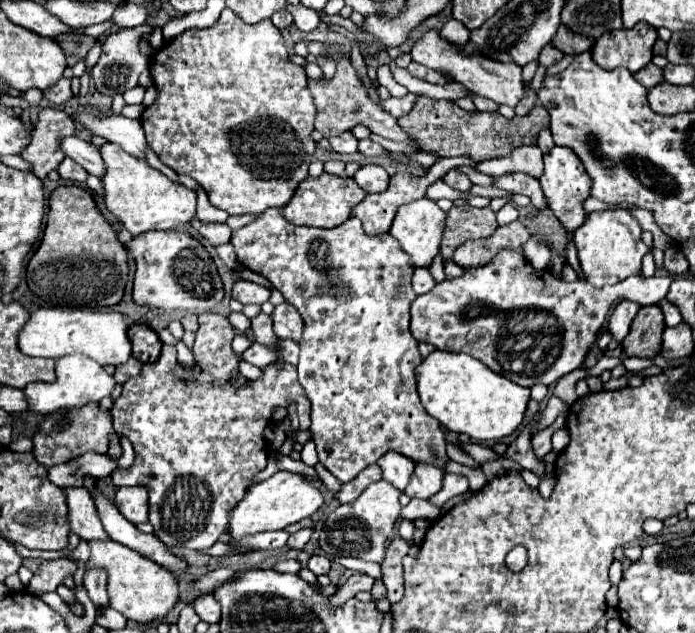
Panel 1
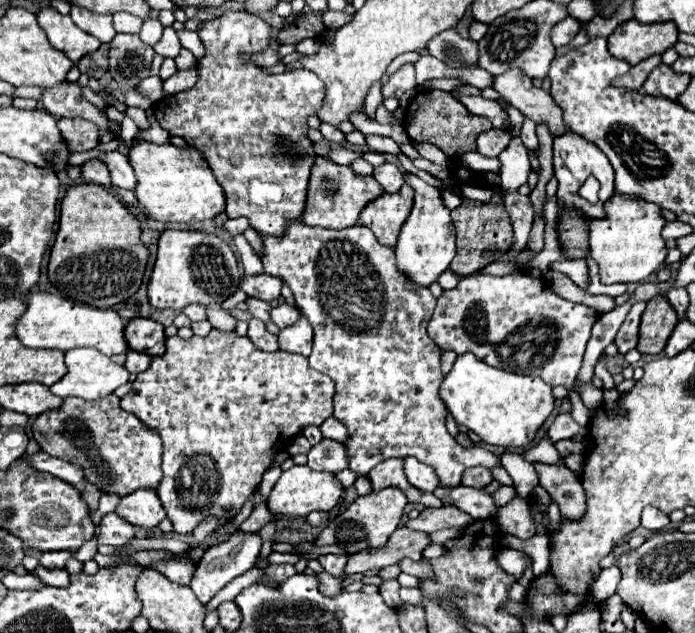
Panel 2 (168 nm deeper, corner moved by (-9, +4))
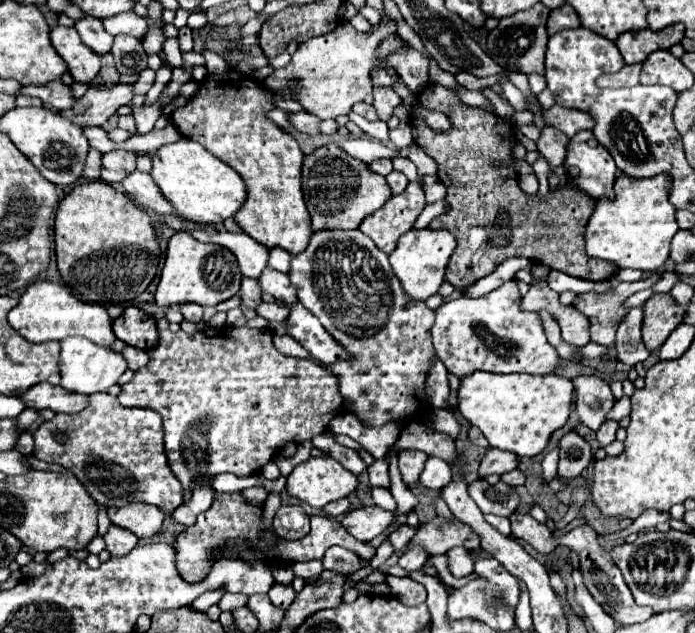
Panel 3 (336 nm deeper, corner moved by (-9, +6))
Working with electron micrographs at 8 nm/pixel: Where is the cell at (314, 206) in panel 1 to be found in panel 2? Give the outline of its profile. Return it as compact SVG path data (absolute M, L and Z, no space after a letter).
M320 161L312 169L310 185L308 185L308 199L302 213L302 221L306 225L326 227L326 229L346 229L352 227L358 221L358 215L364 205L380 197L384 189L380 183L374 181L374 177L362 177L356 175L350 167L334 165L330 161Z

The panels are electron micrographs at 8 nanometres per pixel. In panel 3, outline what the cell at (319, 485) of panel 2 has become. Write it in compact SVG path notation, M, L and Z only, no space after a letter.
M310 457L294 467L288 477L288 493L322 509L326 503L348 497L358 487L358 477L332 457Z

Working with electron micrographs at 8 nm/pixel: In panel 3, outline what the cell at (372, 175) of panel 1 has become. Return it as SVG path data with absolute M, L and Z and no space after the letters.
M392 171L390 175L386 175L386 181L388 181L388 185L390 185L390 189L392 189L394 195L402 193L406 189L406 185L408 185L408 179L400 171Z

